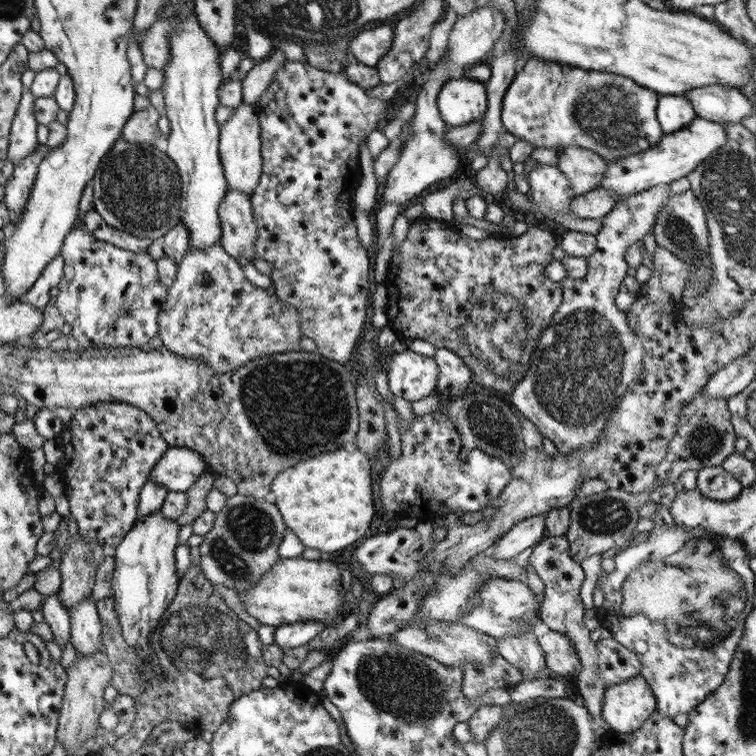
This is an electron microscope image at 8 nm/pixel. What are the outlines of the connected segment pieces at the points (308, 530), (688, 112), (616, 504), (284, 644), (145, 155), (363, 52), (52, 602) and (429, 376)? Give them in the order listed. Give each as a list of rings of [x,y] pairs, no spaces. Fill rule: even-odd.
[[[351,445],[345,448],[313,456],[305,462],[299,462],[297,466],[291,466],[279,472],[270,486],[270,491],[275,496],[274,505],[279,508],[278,511],[283,516],[283,522],[287,524],[287,528],[297,536],[297,540],[305,548],[317,549],[322,554],[323,552],[335,552],[335,550],[341,550],[345,546],[359,542],[373,518],[373,498],[369,477],[371,460],[367,459],[364,452]]]
[[[660,95],[656,104],[656,119],[663,133],[683,129],[696,117],[685,95]]]
[[[605,489],[597,494],[581,494],[571,499],[566,507],[569,511],[569,528],[565,534],[569,556],[581,564],[585,558],[600,554],[611,548],[623,548],[631,540],[637,526],[637,510],[641,496],[624,490]]]
[[[316,620],[295,622],[293,624],[274,627],[273,642],[281,648],[295,648],[307,644],[319,631],[327,625]]]
[[[115,141],[99,161],[90,182],[93,211],[109,227],[153,241],[180,222],[178,171],[166,153],[156,151],[153,145]]]
[[[380,25],[361,31],[348,42],[348,51],[365,66],[375,66],[390,49],[393,31],[390,25]]]
[[[56,593],[43,597],[41,604],[43,622],[52,632],[52,642],[60,647],[70,640],[70,618],[66,608],[59,602]]]
[[[407,349],[393,352],[388,365],[386,377],[393,395],[415,402],[435,393],[438,368],[431,357]]]

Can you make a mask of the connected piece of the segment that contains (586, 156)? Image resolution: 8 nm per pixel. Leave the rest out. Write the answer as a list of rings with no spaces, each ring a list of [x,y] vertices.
[[[566,146],[559,154],[557,168],[565,175],[573,196],[580,196],[594,190],[603,179],[606,160],[578,146]]]

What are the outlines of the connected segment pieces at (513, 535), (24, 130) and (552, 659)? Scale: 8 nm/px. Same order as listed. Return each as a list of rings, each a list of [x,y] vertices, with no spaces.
[[[545,513],[521,520],[508,529],[487,551],[490,558],[513,559],[525,548],[535,545],[544,535]]]
[[[24,90],[20,98],[17,112],[13,117],[8,134],[6,158],[11,164],[19,164],[30,152],[39,145],[36,137],[36,126],[32,111],[34,96],[29,90]]]
[[[552,630],[536,638],[544,654],[545,667],[551,677],[567,679],[577,671],[579,657],[573,645],[559,632]]]

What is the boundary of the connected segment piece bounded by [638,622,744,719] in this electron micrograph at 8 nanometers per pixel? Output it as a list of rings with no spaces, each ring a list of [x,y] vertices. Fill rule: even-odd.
[[[737,622],[733,626],[731,634],[719,642],[717,650],[711,650],[711,652],[701,650],[697,659],[685,656],[683,650],[677,650],[673,646],[669,646],[665,652],[661,648],[653,648],[653,652],[639,654],[639,675],[647,681],[647,685],[655,698],[655,711],[658,714],[671,719],[678,714],[687,714],[713,690],[716,690],[717,686],[721,685],[728,672],[729,663],[731,663],[737,641],[741,636],[743,625],[744,622]]]

